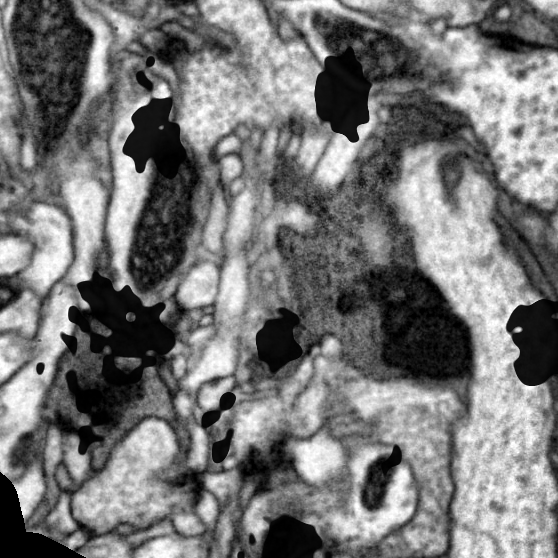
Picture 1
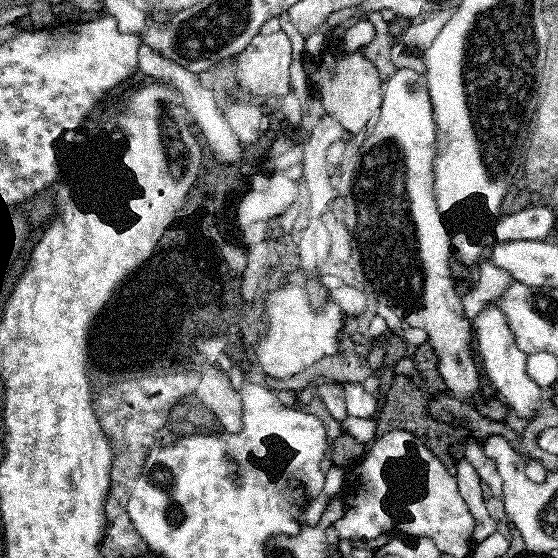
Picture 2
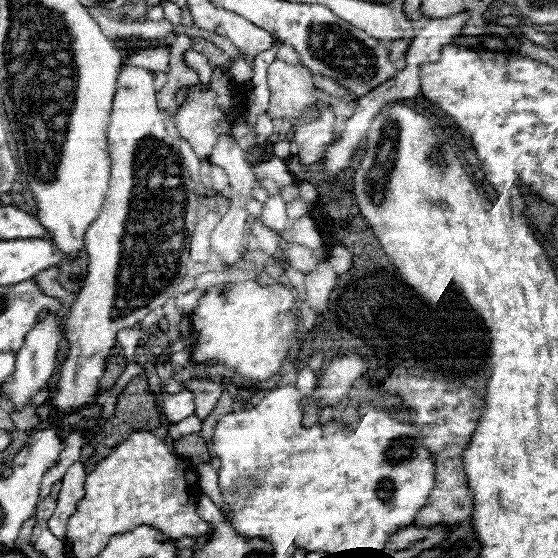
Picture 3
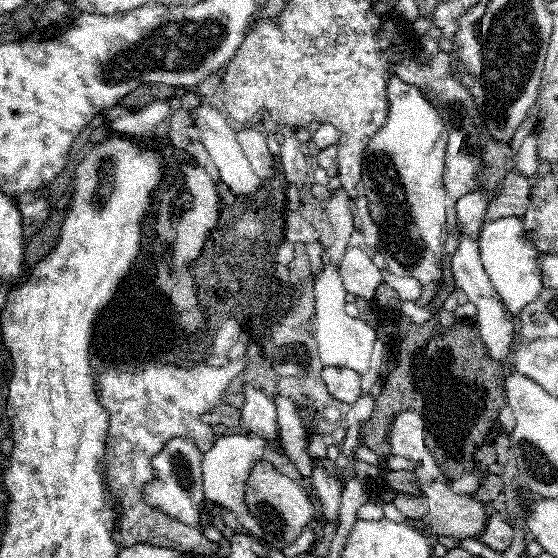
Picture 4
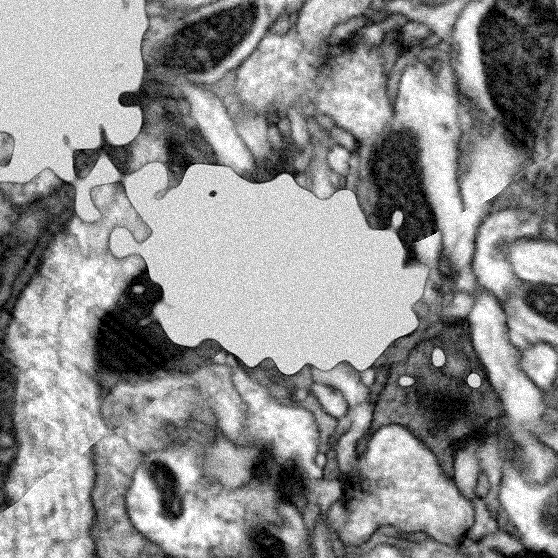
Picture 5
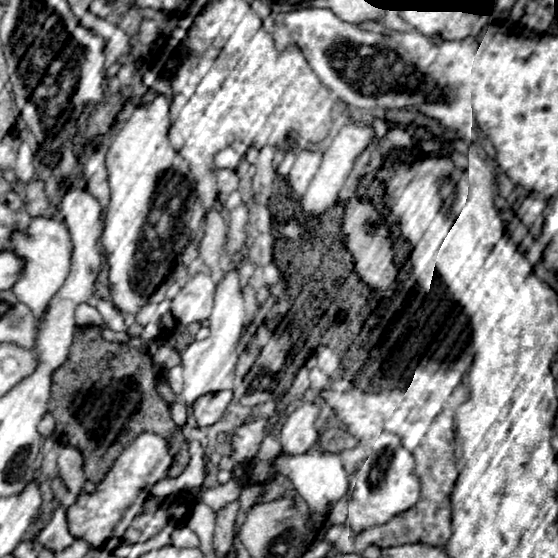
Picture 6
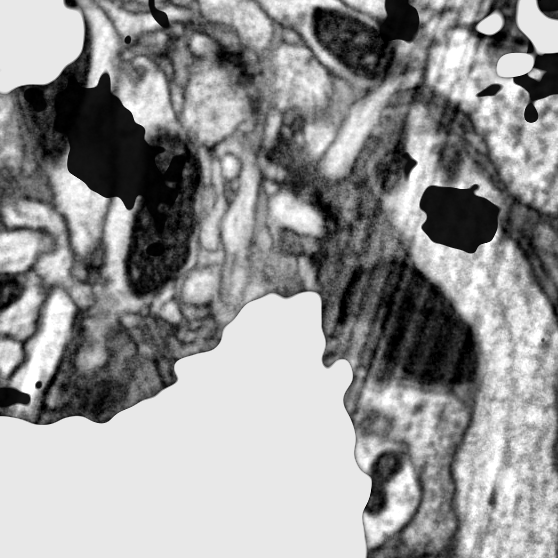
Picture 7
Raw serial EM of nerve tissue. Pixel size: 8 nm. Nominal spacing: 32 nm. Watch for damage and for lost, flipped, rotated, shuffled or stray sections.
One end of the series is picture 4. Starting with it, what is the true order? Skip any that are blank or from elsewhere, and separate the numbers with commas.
4, 6, 1, 5, 7, 2, 3

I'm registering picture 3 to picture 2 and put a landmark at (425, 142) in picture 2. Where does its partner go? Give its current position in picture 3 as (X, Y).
(114, 142)

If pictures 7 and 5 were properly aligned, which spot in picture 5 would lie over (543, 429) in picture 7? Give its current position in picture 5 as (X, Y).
(26, 421)

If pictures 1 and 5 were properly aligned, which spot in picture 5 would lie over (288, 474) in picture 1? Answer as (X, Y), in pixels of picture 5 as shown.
(257, 482)

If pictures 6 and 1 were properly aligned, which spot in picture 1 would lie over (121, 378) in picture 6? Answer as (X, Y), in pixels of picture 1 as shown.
(125, 364)

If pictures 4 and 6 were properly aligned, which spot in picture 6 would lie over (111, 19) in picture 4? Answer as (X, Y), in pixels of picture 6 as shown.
(443, 44)

